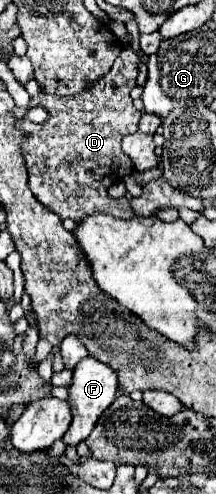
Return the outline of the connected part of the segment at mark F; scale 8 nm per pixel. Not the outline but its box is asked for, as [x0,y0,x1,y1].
[62,356,118,446]

